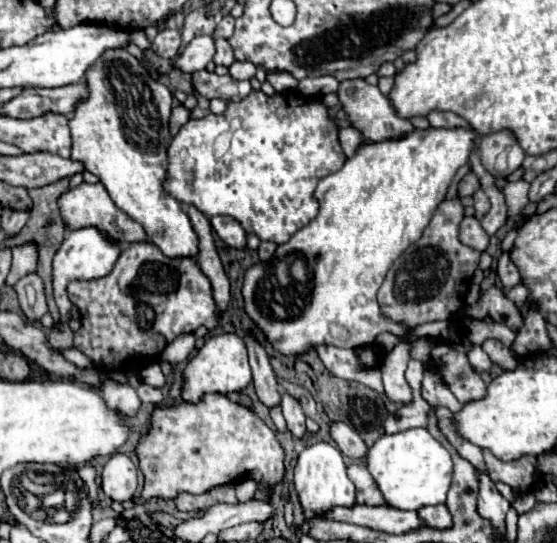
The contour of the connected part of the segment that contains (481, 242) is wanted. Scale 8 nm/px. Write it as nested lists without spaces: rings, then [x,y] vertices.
[[[466,216],[462,220],[462,224],[460,224],[460,242],[474,248],[474,250],[480,250],[480,252],[486,250],[488,234],[482,230],[480,222],[474,216]]]

